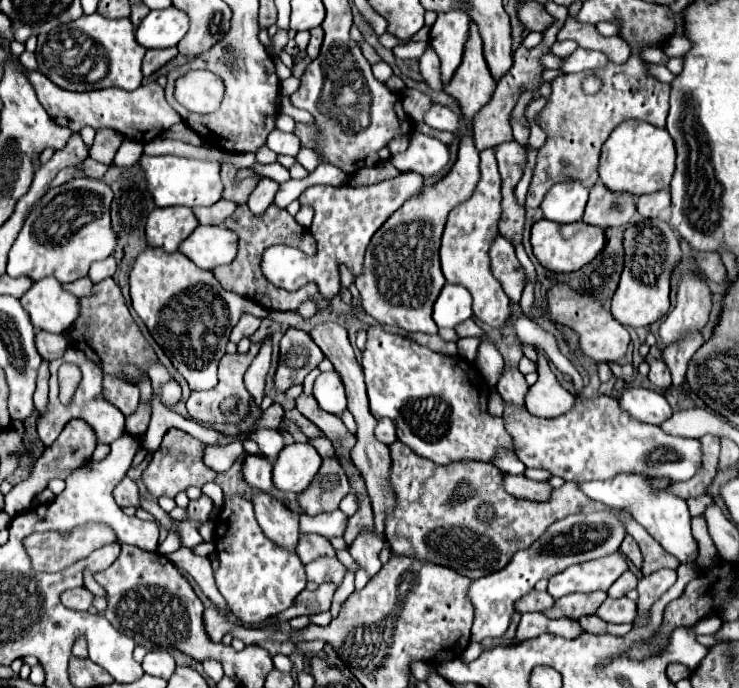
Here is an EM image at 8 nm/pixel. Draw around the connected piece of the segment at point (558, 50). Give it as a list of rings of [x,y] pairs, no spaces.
[[[572,40],[556,41],[550,52],[558,57],[565,58],[572,54],[577,47],[578,44]]]

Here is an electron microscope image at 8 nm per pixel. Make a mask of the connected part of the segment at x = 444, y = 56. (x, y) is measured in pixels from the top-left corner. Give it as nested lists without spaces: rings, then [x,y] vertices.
[[[452,9],[446,13],[438,13],[438,19],[430,29],[430,45],[436,49],[442,63],[442,83],[448,83],[462,63],[470,21],[472,19],[466,11]]]

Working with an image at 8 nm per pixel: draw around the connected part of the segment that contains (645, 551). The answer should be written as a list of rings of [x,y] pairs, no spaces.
[[[622,517],[622,521],[624,521],[624,525],[628,527],[628,533],[638,541],[638,545],[640,545],[640,549],[642,549],[642,557],[644,557],[642,573],[644,573],[644,575],[650,575],[650,573],[654,573],[656,569],[662,569],[662,567],[678,569],[680,561],[678,561],[674,555],[666,553],[666,551],[662,549],[662,545],[660,545],[658,541],[654,541],[654,539],[642,529],[642,525],[638,525],[638,523],[634,523],[634,521],[626,521],[626,517]]]

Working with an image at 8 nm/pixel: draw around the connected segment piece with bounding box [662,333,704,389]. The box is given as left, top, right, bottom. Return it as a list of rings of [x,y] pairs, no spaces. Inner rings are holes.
[[[698,333],[698,337],[686,337],[686,341],[678,341],[678,345],[670,345],[670,349],[664,349],[662,357],[672,373],[672,389],[678,389],[684,383],[688,361],[702,343],[704,337],[702,333]]]

